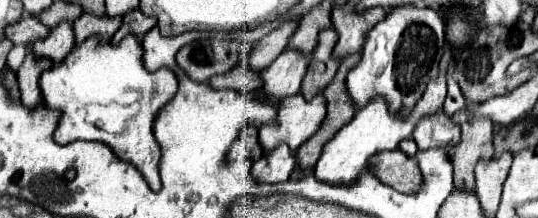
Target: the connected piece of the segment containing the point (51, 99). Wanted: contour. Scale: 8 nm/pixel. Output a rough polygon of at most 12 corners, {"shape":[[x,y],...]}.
{"shape":[[134,35],[88,37],[40,77],[54,141],[106,143],[154,191],[160,109],[178,81],[148,73]]}

